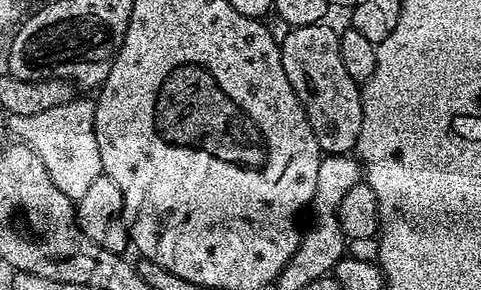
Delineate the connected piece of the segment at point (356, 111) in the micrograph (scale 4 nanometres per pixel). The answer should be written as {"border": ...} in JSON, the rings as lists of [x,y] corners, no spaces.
{"border":[[[321,21],[292,28],[290,37],[280,43],[280,56],[282,69],[286,69],[286,77],[290,77],[290,85],[304,106],[321,152],[324,155],[346,155],[355,152],[356,142],[362,133],[362,87],[354,81],[354,77],[350,77],[350,73],[346,73],[346,65],[342,65],[337,28],[326,24]]]}

